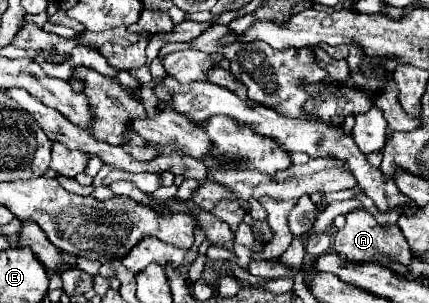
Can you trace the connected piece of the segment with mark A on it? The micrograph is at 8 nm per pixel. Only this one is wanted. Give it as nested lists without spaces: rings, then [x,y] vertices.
[[[362,209],[346,215],[344,229],[338,231],[334,237],[334,253],[344,257],[346,261],[354,261],[354,263],[376,263],[382,259],[390,259],[390,261],[396,261],[400,265],[410,265],[410,259],[412,259],[408,241],[400,233],[400,229],[396,225],[380,227],[374,221],[374,217]]]

